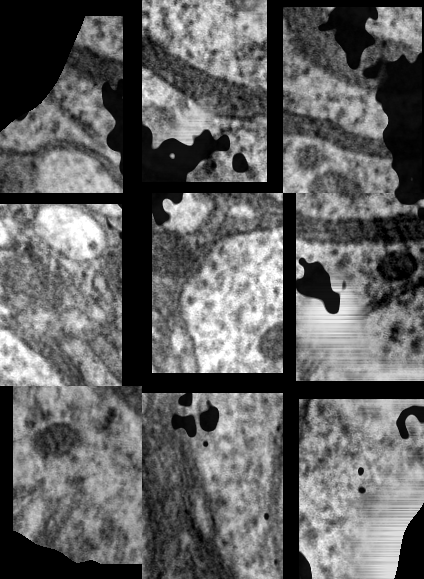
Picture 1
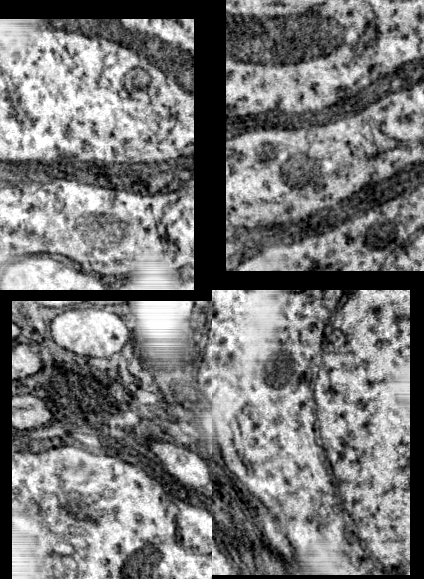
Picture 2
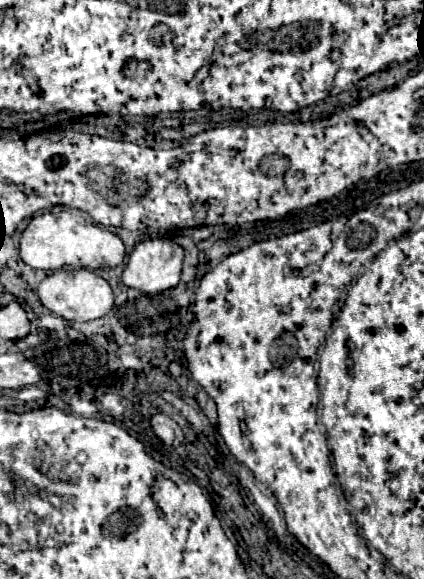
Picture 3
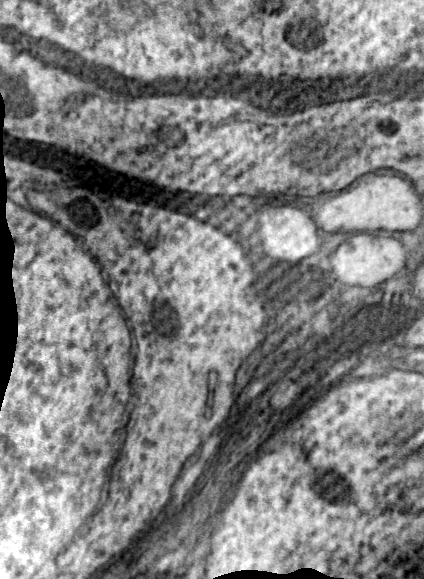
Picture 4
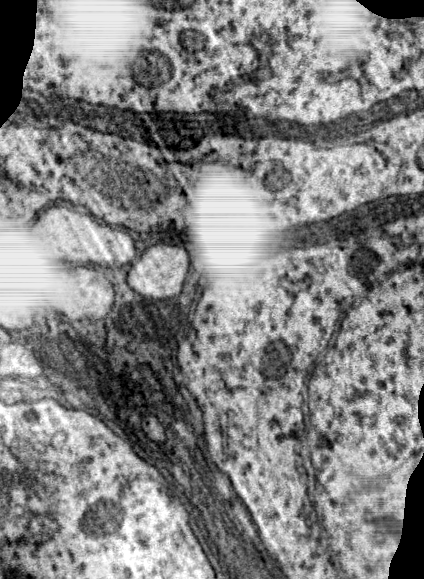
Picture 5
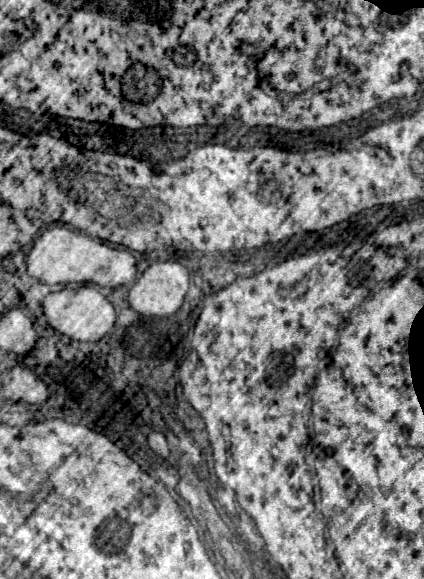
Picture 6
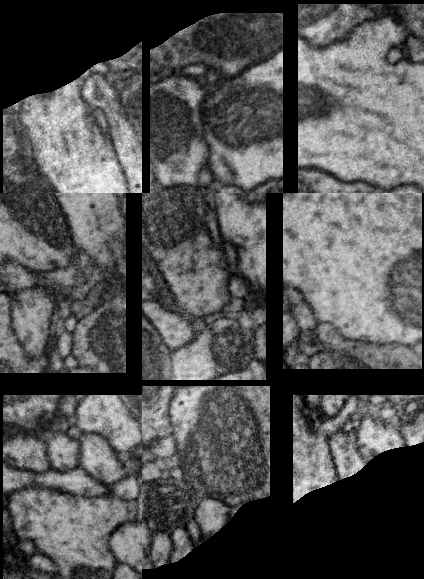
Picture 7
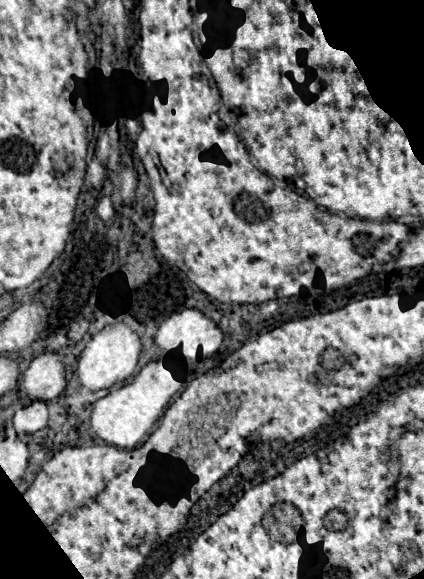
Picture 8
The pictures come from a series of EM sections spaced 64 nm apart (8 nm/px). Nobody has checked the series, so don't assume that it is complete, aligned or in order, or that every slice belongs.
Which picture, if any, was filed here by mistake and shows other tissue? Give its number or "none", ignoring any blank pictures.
7

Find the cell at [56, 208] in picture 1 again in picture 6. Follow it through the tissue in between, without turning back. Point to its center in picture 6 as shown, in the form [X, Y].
[84, 314]

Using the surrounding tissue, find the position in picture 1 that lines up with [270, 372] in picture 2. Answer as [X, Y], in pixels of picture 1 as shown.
[271, 339]

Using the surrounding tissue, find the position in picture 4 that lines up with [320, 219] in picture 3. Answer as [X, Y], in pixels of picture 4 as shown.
[124, 194]

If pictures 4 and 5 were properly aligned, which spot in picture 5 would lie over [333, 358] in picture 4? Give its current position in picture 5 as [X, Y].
[103, 392]

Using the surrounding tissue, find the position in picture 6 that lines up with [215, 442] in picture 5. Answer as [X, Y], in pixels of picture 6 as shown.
[218, 457]

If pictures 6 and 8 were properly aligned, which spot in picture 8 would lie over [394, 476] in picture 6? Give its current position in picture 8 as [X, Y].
[284, 53]

